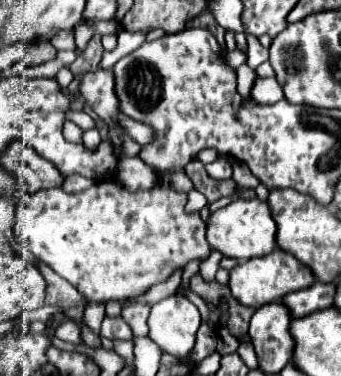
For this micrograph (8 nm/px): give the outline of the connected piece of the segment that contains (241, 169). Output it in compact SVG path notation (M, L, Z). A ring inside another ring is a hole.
M234 160L232 178L237 182L239 188L253 188L259 185L259 180L251 173L249 168L241 161Z

